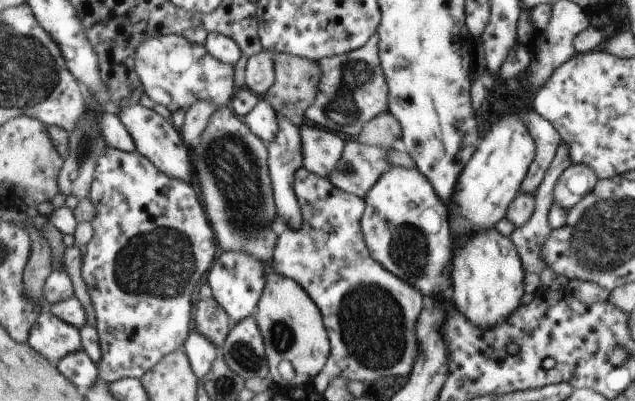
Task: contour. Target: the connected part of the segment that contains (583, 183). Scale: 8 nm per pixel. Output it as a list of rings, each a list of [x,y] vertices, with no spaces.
[[[571,163],[559,176],[554,188],[553,202],[567,211],[585,198],[597,181],[597,174],[589,166]]]

